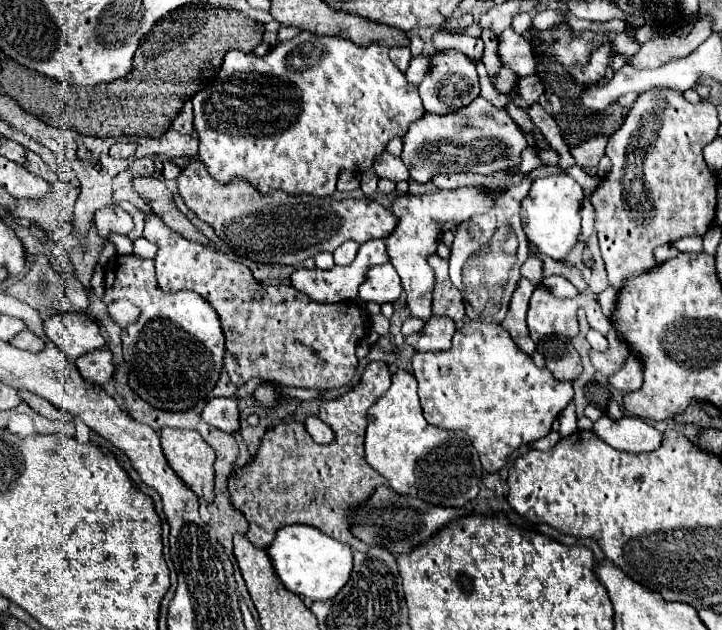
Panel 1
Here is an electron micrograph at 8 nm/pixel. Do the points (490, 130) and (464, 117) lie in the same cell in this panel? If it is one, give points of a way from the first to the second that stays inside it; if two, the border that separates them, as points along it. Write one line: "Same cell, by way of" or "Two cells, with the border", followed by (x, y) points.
Same cell, by way of (487, 128)

